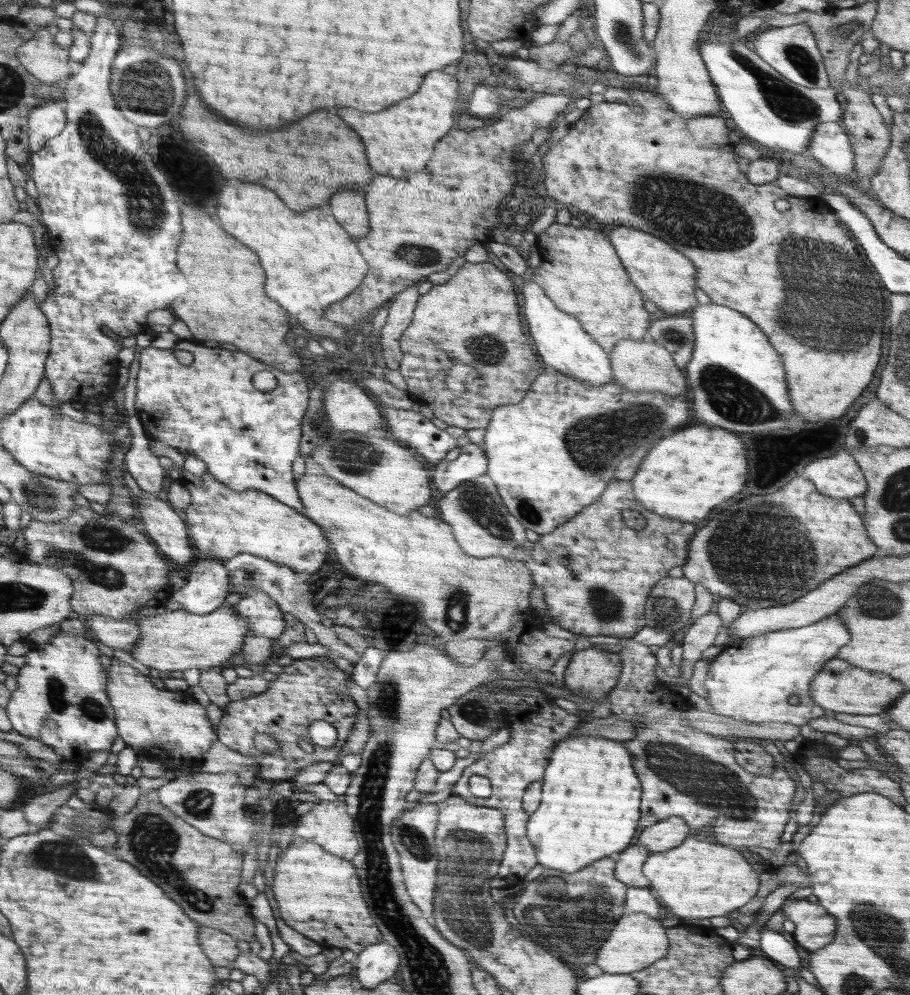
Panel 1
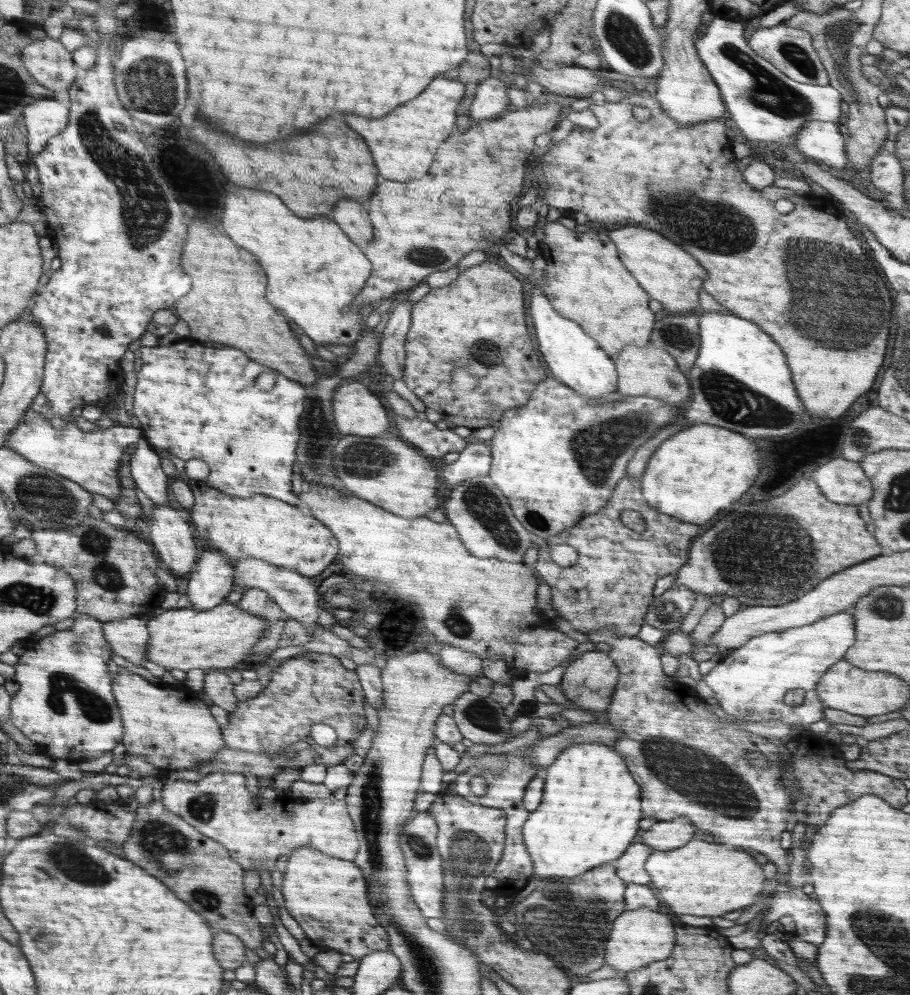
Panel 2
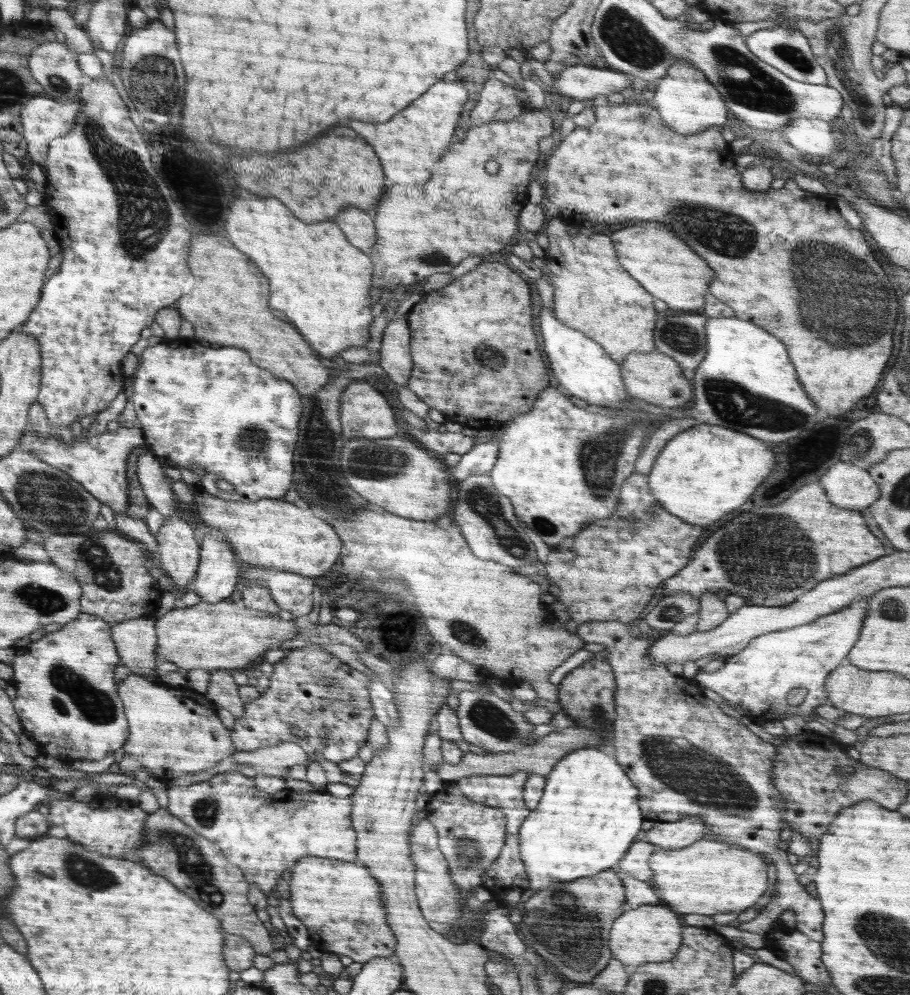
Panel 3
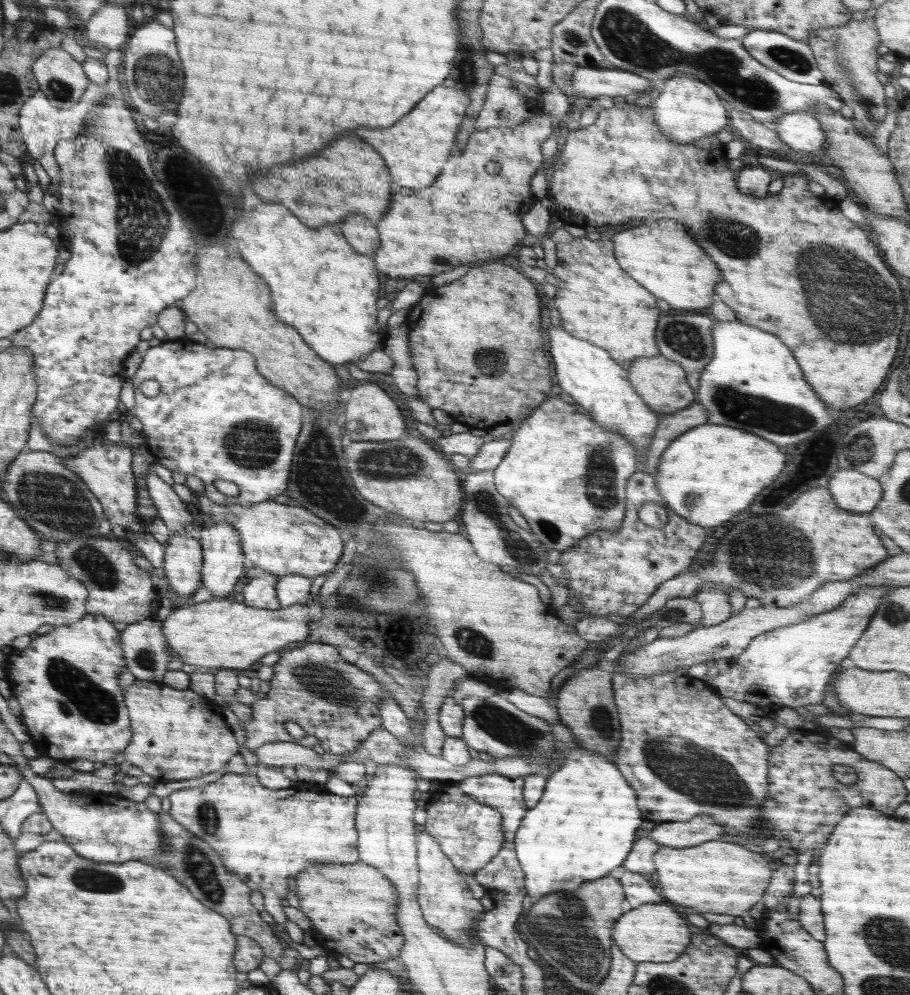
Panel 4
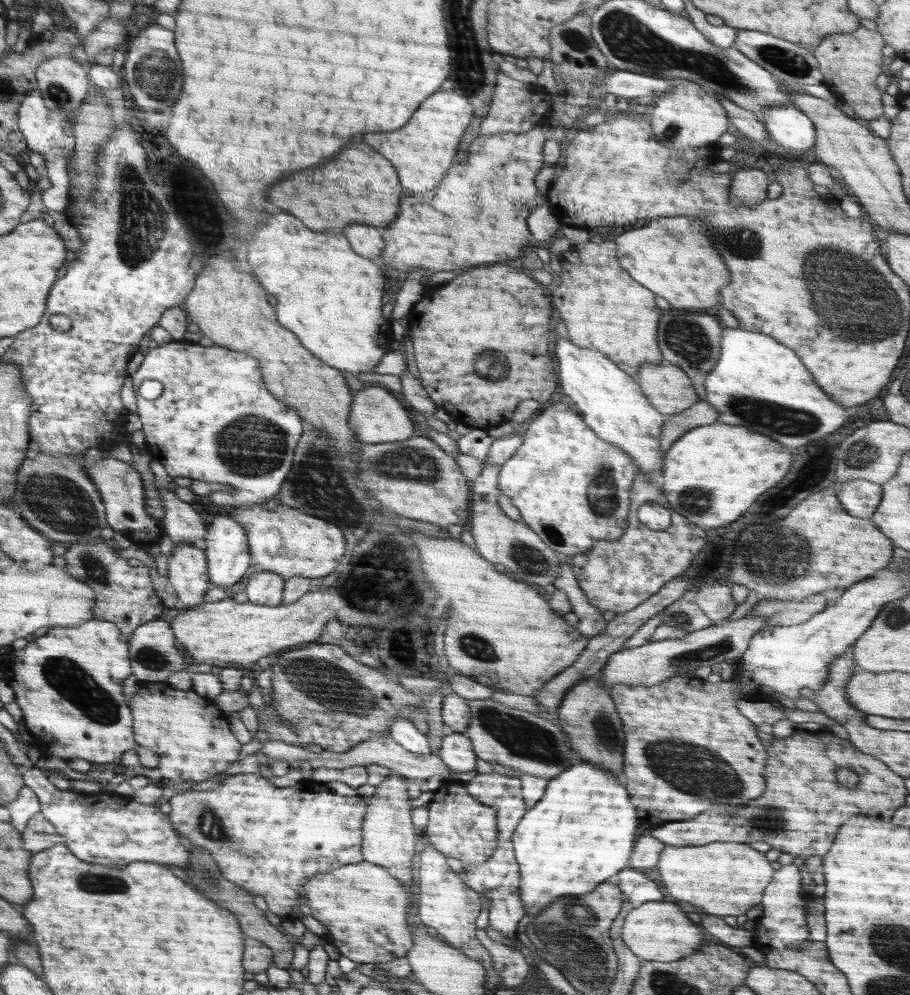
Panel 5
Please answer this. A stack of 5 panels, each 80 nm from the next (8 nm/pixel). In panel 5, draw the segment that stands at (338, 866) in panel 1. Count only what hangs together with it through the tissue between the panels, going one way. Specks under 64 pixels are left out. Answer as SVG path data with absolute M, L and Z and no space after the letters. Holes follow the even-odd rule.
M360 862L320 874L308 880L308 906L312 916L328 928L326 938L334 942L341 955L356 963L390 962L404 956L413 947L408 924L409 892L403 882L388 874L386 868Z

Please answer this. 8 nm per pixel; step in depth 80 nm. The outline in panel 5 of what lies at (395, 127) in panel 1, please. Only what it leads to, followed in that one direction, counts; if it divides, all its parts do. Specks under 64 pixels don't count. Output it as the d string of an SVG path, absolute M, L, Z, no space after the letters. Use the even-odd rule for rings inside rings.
M440 90L420 112L416 112L416 120L408 124L408 128L402 128L400 132L386 132L386 134L368 134L364 136L364 142L376 148L376 152L384 152L396 168L400 168L400 180L404 180L404 188L408 188L412 194L422 194L426 190L434 190L444 174L448 172L452 158L456 156L456 148L462 140L464 130L472 122L473 106L468 100L452 90Z

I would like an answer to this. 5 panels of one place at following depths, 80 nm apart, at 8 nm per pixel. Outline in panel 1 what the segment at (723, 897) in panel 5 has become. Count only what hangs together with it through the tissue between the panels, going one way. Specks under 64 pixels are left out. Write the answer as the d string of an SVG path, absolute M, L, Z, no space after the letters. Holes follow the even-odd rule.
M688 836L678 848L650 854L642 872L650 881L649 887L656 890L658 898L666 902L676 916L682 916L681 920L724 916L736 908L742 908L754 898L760 884L758 874L740 852L728 846L694 840L694 836Z

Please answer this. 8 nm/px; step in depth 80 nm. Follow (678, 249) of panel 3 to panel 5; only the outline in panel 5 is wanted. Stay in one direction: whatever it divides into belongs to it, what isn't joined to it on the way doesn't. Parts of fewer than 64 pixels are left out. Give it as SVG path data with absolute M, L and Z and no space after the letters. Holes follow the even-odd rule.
M660 218L644 228L636 228L616 237L620 266L642 286L666 298L676 308L708 310L718 304L718 294L730 284L730 272L712 244L710 232L694 218Z

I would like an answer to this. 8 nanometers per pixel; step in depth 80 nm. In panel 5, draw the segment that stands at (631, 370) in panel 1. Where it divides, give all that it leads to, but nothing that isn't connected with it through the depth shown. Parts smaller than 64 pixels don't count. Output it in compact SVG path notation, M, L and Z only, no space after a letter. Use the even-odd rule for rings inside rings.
M667 361L642 365L635 380L650 404L665 416L684 412L700 400L690 378Z

